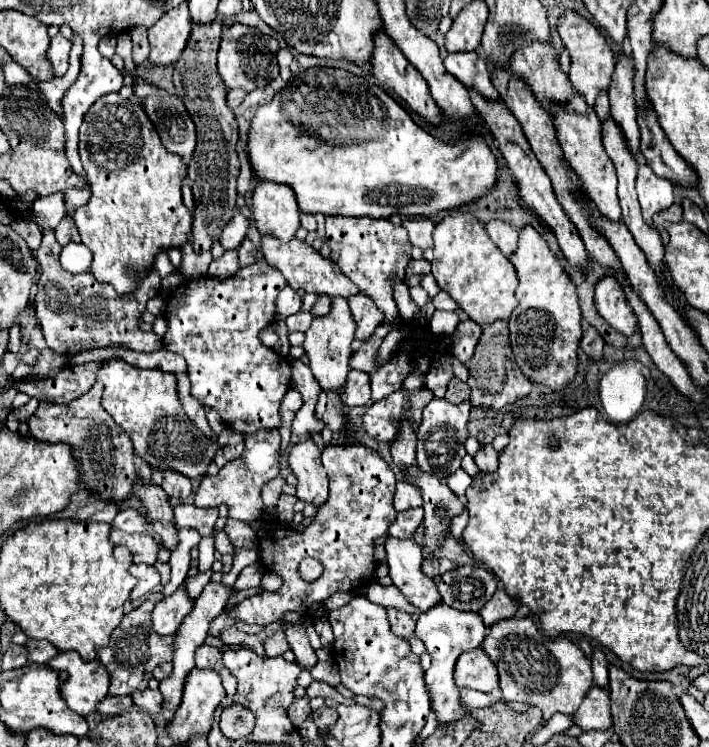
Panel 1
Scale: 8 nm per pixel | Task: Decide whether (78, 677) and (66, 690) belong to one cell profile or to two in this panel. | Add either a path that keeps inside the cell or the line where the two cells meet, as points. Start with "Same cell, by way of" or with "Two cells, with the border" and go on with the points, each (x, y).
Same cell, by way of (73, 684)

